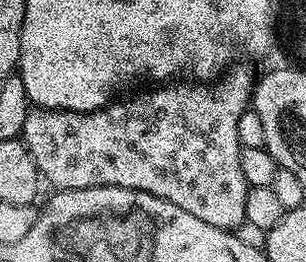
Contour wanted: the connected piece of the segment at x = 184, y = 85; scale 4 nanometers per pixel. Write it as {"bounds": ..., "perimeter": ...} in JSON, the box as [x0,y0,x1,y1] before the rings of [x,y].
{"bounds":[20,66,252,231],"perimeter":[[[231,66],[228,73],[221,76],[220,82],[217,85],[203,85],[193,81],[170,81],[165,85],[151,86],[151,91],[146,91],[143,93],[143,95],[136,96],[135,99],[126,99],[123,101],[123,103],[118,103],[119,101],[111,101],[107,103],[106,106],[96,109],[95,111],[44,111],[41,109],[31,109],[31,111],[28,113],[28,117],[24,121],[24,129],[22,130],[20,138],[22,142],[26,144],[26,148],[28,148],[32,153],[32,161],[36,161],[39,176],[41,176],[45,182],[47,179],[47,181],[52,185],[51,188],[59,191],[71,191],[72,189],[92,189],[93,187],[123,187],[124,189],[140,189],[144,193],[152,193],[156,197],[164,197],[164,201],[172,201],[172,205],[180,205],[180,209],[184,209],[188,213],[192,213],[192,217],[200,217],[200,221],[208,221],[208,225],[216,225],[225,231],[234,231],[246,222],[246,214],[244,213],[244,197],[246,196],[247,185],[244,181],[244,172],[240,170],[240,153],[242,152],[243,148],[240,145],[240,132],[237,128],[237,126],[240,125],[240,117],[244,112],[246,112],[246,110],[248,110],[252,103],[252,78],[250,79],[250,71],[246,67],[249,66]]]}

